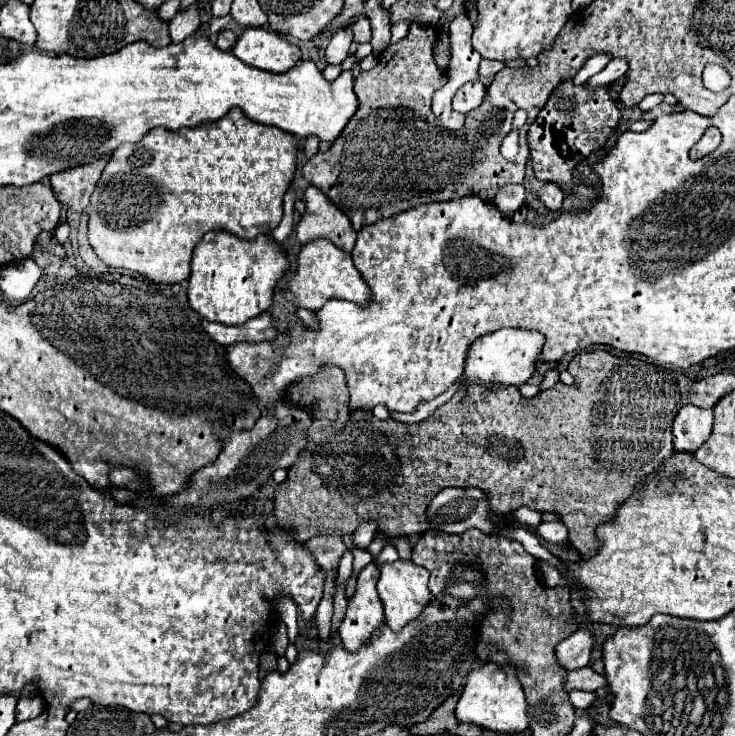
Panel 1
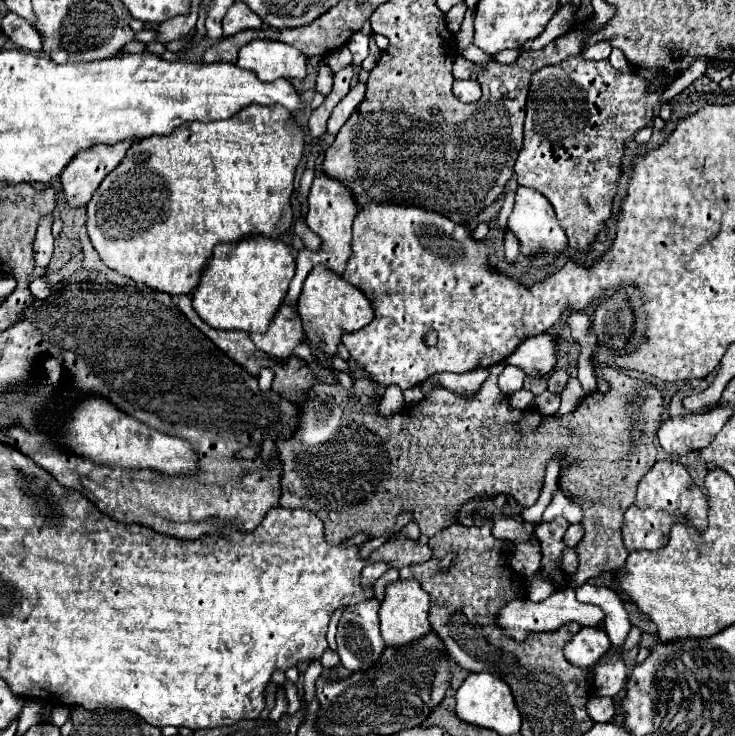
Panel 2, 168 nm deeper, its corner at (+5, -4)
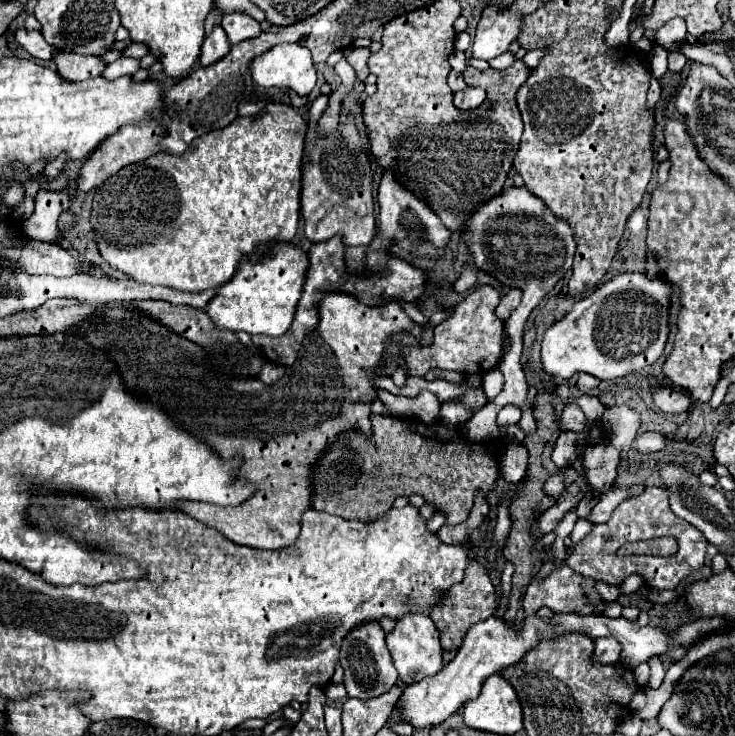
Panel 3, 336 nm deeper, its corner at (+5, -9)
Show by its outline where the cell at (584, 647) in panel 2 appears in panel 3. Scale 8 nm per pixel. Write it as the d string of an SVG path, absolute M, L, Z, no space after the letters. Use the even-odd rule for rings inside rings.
M602 637L596 639L596 649L594 649L594 661L598 663L618 663L622 645L618 645L618 641L614 641L614 637Z

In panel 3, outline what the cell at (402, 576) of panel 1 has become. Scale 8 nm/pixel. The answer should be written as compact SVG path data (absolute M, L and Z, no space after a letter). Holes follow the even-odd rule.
M406 615L396 621L396 627L390 635L386 635L388 651L392 655L392 661L400 673L402 683L414 685L422 681L424 677L436 675L444 667L444 649L440 645L440 633L430 617L426 615Z

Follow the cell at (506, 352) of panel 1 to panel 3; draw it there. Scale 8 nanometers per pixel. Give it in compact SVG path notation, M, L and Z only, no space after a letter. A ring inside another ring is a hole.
M620 273L604 281L592 295L578 301L560 321L552 323L542 341L542 365L548 375L570 379L574 373L588 373L598 379L618 379L650 367L662 353L670 335L672 287L662 279L648 279L642 273Z

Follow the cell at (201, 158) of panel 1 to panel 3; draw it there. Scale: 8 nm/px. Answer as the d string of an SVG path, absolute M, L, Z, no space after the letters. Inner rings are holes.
M282 102L268 103L254 117L238 117L228 127L206 133L204 137L198 137L192 143L192 147L182 155L156 153L156 155L144 159L142 163L132 163L132 165L120 169L94 195L94 207L92 207L90 223L92 223L94 233L96 233L100 255L114 269L122 271L130 279L136 279L136 281L142 281L142 283L148 283L148 285L166 285L166 287L174 287L174 289L182 289L182 291L190 291L190 293L224 285L228 281L228 277L232 277L238 271L242 259L250 257L258 249L258 245L268 243L268 241L288 243L296 235L298 219L300 219L300 189L302 189L300 165L302 165L302 155L304 155L306 129L308 129L308 123L292 109L292 105L286 105Z

